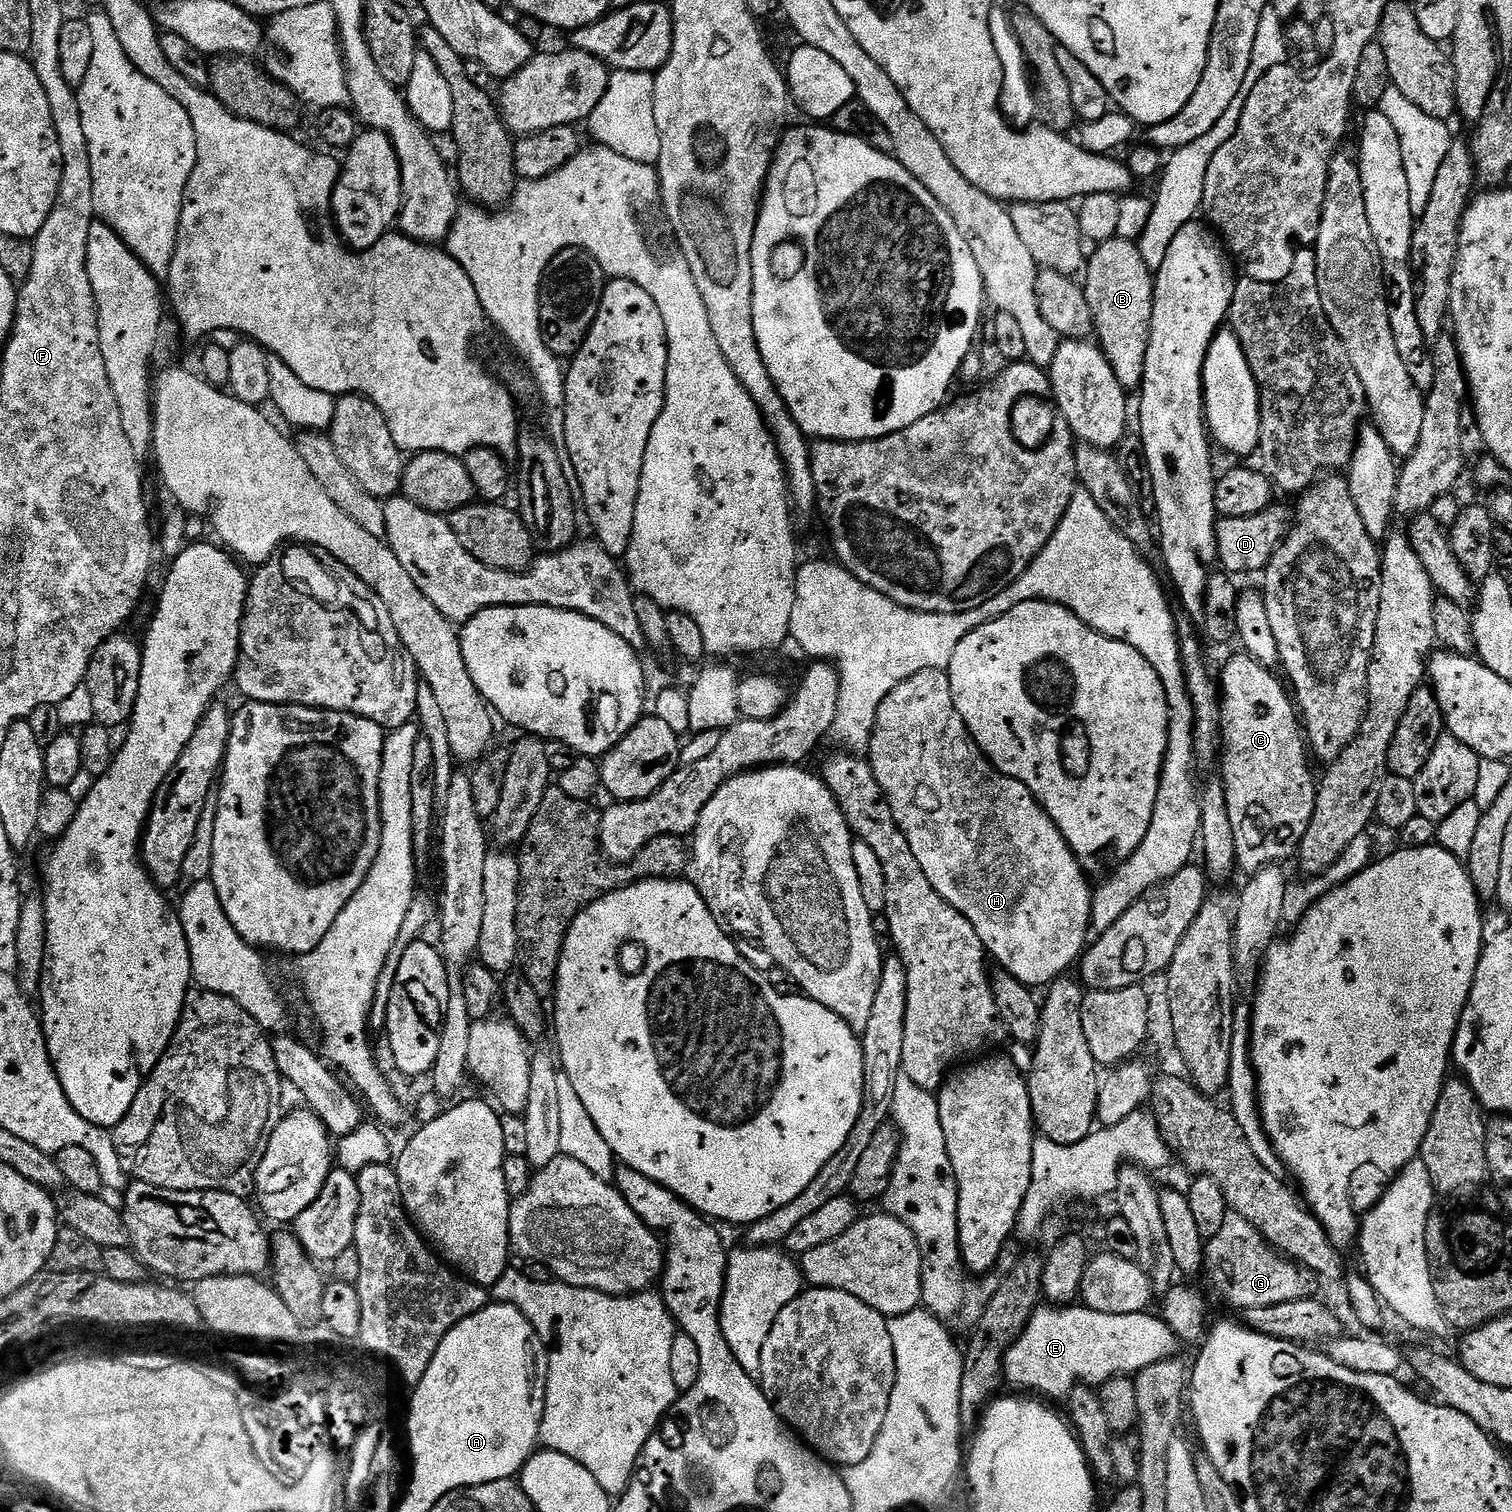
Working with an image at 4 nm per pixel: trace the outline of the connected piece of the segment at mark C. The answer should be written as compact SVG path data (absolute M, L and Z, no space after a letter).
M1239 654L1232 656L1224 664L1224 669L1218 675L1218 691L1220 697L1220 735L1222 737L1222 762L1224 758L1224 780L1222 787L1226 794L1226 810L1230 814L1230 826L1234 830L1234 846L1236 847L1236 863L1239 871L1255 874L1261 872L1264 868L1283 865L1283 860L1288 860L1297 855L1300 851L1300 843L1306 834L1306 826L1310 826L1314 806L1316 805L1316 790L1318 787L1317 777L1312 777L1312 772L1308 769L1308 760L1310 761L1310 752L1306 747L1306 736L1302 731L1302 722L1298 717L1298 710L1294 705L1293 697L1289 689L1282 683L1281 677L1272 673L1273 669L1267 664L1258 663L1253 656Z

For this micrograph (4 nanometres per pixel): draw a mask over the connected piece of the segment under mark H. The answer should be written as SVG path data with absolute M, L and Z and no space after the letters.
M931 668L919 672L906 678L906 682L894 686L890 694L886 694L886 698L878 706L874 734L866 756L878 778L878 786L882 786L884 797L888 799L888 805L902 834L906 834L906 842L910 842L910 850L914 850L914 858L918 858L918 866L922 866L922 874L930 878L930 886L938 890L940 897L950 906L954 906L954 910L962 913L970 922L970 926L974 926L978 938L984 944L985 953L993 961L996 959L1000 963L997 965L1003 971L1014 974L1018 982L1029 986L1037 986L1036 984L1048 986L1058 977L1065 975L1070 969L1068 967L1072 963L1073 967L1081 959L1090 940L1093 885L1088 885L1090 880L1080 864L1080 859L1072 853L1066 838L1062 838L1058 826L1054 826L1054 822L1044 813L1042 806L1030 794L1030 790L1022 786L1022 782L1004 776L998 769L993 768L980 747L976 745L974 738L968 732L966 722L962 722L962 714L958 714L958 706L954 706L954 694L950 690L947 671Z

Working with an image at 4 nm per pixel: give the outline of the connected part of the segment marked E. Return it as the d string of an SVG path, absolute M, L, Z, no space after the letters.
M1041 1306L1037 1308L1036 1313L1030 1318L1030 1322L1026 1326L1026 1330L1022 1330L1022 1334L1014 1342L1014 1346L1010 1348L1004 1359L1004 1378L1009 1385L1017 1384L1020 1388L1033 1388L1036 1392L1041 1392L1044 1396L1060 1396L1067 1397L1073 1388L1081 1384L1084 1386L1102 1386L1108 1380L1114 1379L1121 1374L1137 1374L1152 1363L1160 1363L1162 1360L1175 1357L1177 1355L1176 1346L1178 1339L1171 1327L1159 1315L1151 1316L1151 1311L1135 1312L1134 1314L1102 1314L1098 1310L1087 1306Z

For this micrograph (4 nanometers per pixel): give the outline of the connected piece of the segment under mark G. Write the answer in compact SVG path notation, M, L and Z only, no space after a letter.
M1231 1210L1226 1214L1226 1222L1222 1222L1222 1230L1207 1241L1206 1272L1212 1275L1212 1282L1223 1300L1237 1310L1278 1306L1282 1302L1306 1300L1310 1296L1309 1277L1293 1261L1273 1251L1264 1235L1246 1222L1242 1214Z

